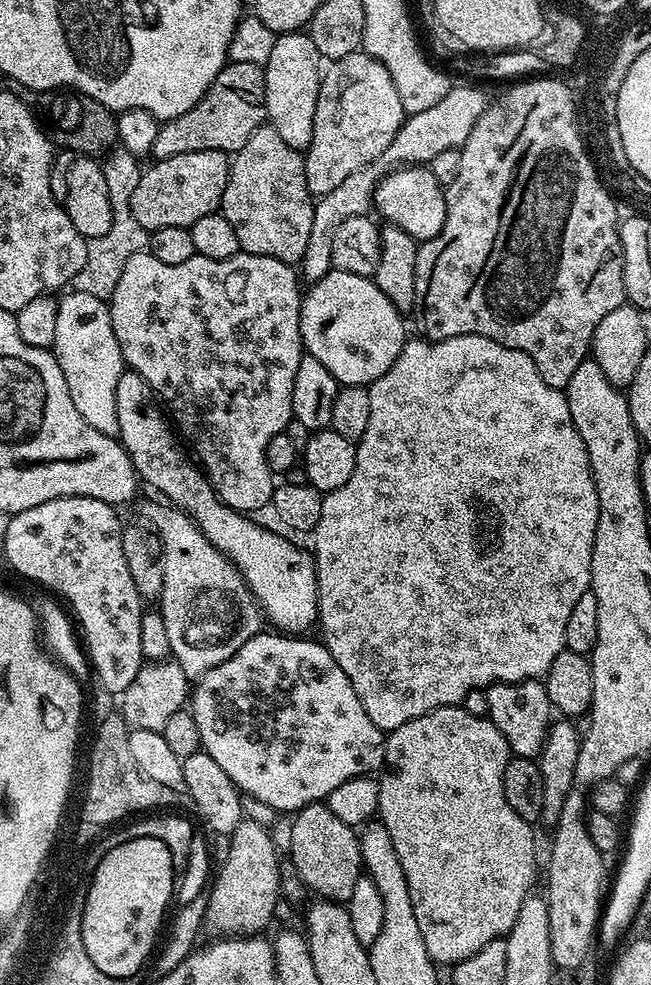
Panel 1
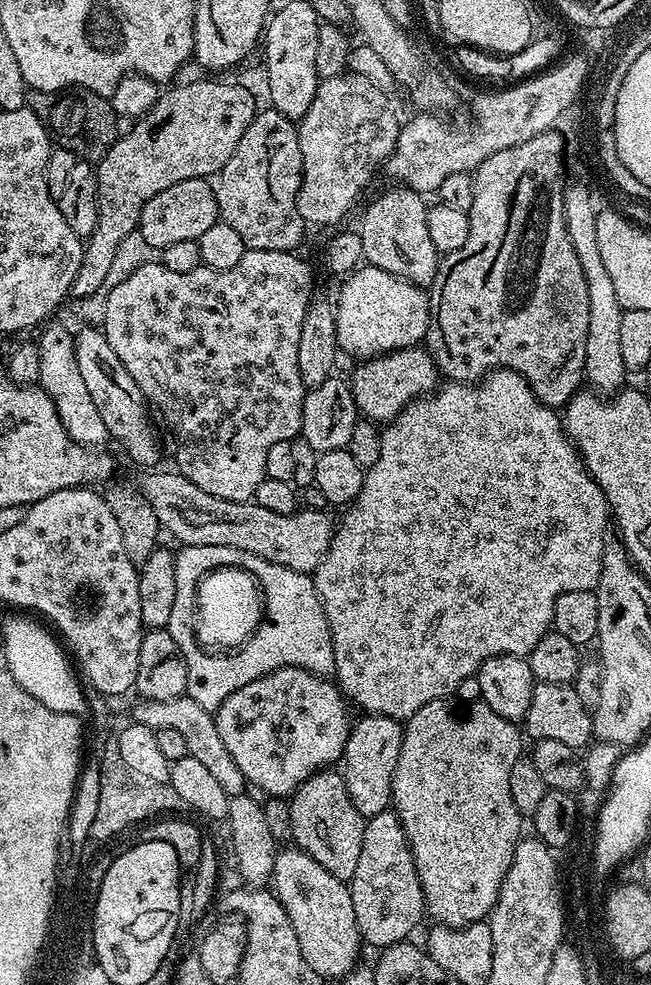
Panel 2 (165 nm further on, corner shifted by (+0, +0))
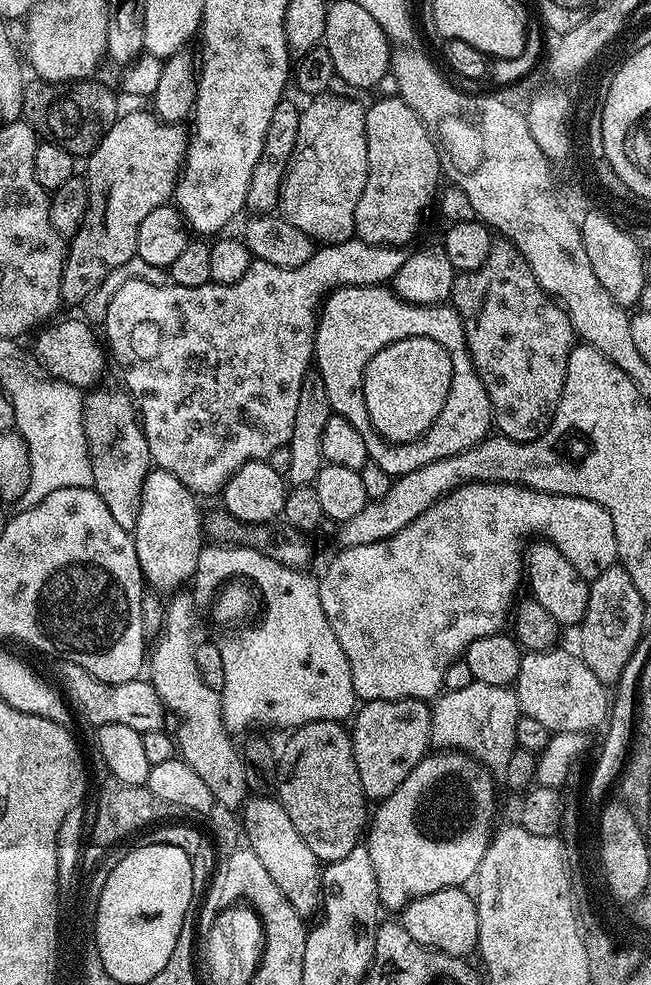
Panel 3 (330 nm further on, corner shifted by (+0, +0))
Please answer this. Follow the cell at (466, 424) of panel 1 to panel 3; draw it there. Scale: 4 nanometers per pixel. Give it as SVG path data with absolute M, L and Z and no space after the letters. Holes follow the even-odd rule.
M464 482L464 483L462 483L462 484L461 484L461 485L460 485L460 487L458 487L458 488L453 488L453 489L452 489L452 490L451 490L451 491L450 491L450 492L448 492L448 494L447 494L447 495L444 495L444 496L442 496L442 497L440 497L440 499L439 499L439 500L435 500L435 502L433 502L433 503L432 503L432 505L431 505L431 506L429 506L429 507L428 507L428 508L427 508L427 509L426 509L426 510L425 510L425 512L423 512L423 513L422 513L422 514L418 514L418 518L414 518L414 522L410 522L410 524L409 524L409 525L408 525L408 526L406 526L406 527L405 527L405 528L403 528L403 529L402 529L402 530L398 530L398 534L394 534L394 535L393 535L393 536L392 536L392 537L391 537L391 538L390 538L390 539L389 539L389 540L383 540L383 541L382 541L382 542L370 542L370 546L354 546L354 547L353 547L353 548L340 548L340 549L339 549L339 551L337 551L337 553L338 553L338 554L337 554L337 556L336 556L336 557L334 557L334 558L333 558L333 560L332 560L332 561L330 561L330 562L329 562L329 564L328 564L328 569L326 569L326 570L325 570L325 572L324 572L324 577L322 577L322 578L321 578L321 577L319 577L319 580L318 580L318 583L319 583L319 585L320 585L320 597L321 597L321 598L322 598L322 610L326 610L326 618L327 618L327 619L328 619L328 621L329 621L329 622L330 622L330 630L334 630L334 638L338 638L338 646L342 646L342 654L346 654L346 662L350 662L350 678L354 678L354 690L355 690L355 691L356 691L356 694L357 694L357 697L359 697L359 699L360 699L360 700L361 700L361 701L364 701L364 702L367 702L367 701L369 701L369 700L422 700L422 701L425 701L425 702L428 702L428 701L431 701L431 700L432 700L432 699L433 699L433 698L435 698L435 697L437 697L437 696L439 696L439 695L441 695L441 692L442 692L442 689L443 689L443 688L444 688L444 679L445 679L445 678L446 678L446 670L447 670L447 669L448 669L448 668L449 668L449 667L450 667L450 666L451 666L451 665L452 665L452 663L453 663L453 662L454 662L454 661L455 661L455 660L458 660L458 659L461 659L461 657L463 657L463 655L464 655L464 651L466 651L466 650L467 650L467 648L468 648L468 647L469 647L469 646L470 646L470 642L478 642L478 638L482 638L482 637L483 637L483 636L494 636L494 635L497 635L497 634L500 634L500 633L503 633L503 632L504 632L504 631L505 631L505 628L504 628L504 623L506 623L506 622L507 622L507 620L508 620L508 623L509 623L509 620L510 620L510 613L511 613L511 612L512 612L512 611L513 611L513 608L514 608L514 605L515 605L515 604L516 604L516 603L517 603L517 600L518 600L518 595L517 595L517 596L516 596L516 591L518 591L518 590L519 590L519 588L520 588L520 584L521 584L521 588L522 588L522 577L523 577L523 576L524 576L524 575L525 575L525 572L526 572L526 543L525 543L525 544L524 544L524 536L528 536L528 535L532 535L532 536L536 536L536 537L532 537L532 538L543 538L543 539L544 539L544 540L545 540L545 541L547 541L547 543L549 543L549 544L552 544L552 545L554 545L554 546L555 546L555 547L556 547L556 549L557 549L557 550L558 550L558 551L559 551L559 552L560 552L560 553L561 553L561 554L562 554L562 555L563 555L563 556L564 556L564 557L565 557L565 558L566 558L566 559L568 559L568 561L570 561L570 562L571 562L571 563L572 563L572 565L573 565L573 566L574 566L574 570L578 570L578 571L579 571L579 572L580 572L580 573L582 573L582 575L584 575L584 578L585 578L585 580L587 580L587 581L589 581L589 582L591 582L591 581L592 581L592 580L594 580L594 579L596 579L596 578L598 578L598 576L599 576L599 575L600 575L600 574L602 574L602 572L603 572L603 571L604 571L604 570L609 570L609 568L610 568L610 567L612 567L612 566L613 566L613 565L615 565L615 564L616 564L616 563L617 563L617 560L618 560L618 557L617 557L617 554L616 554L616 551L617 551L617 550L618 550L618 542L617 542L617 541L616 541L616 539L615 539L615 538L614 538L614 522L613 522L613 521L612 521L612 519L611 519L611 518L610 518L610 514L609 514L609 513L608 513L608 512L607 512L607 510L605 510L605 508L603 508L603 507L602 507L602 506L598 506L598 502L590 502L590 501L589 501L589 500L587 500L587 499L586 499L586 498L578 498L578 497L577 497L577 496L559 496L559 495L558 495L558 493L557 493L557 492L539 492L539 491L538 491L538 490L536 490L536 489L534 489L534 488L526 488L526 487L523 487L523 486L521 486L521 485L518 485L518 484L507 484L507 483L505 483L505 482Z

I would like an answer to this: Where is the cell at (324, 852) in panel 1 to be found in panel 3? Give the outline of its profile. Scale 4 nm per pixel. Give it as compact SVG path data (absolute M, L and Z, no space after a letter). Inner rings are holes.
M315 720L299 725L289 736L292 737L285 742L284 749L281 747L278 752L275 799L279 800L282 810L290 814L290 822L294 822L294 830L302 834L302 842L314 850L321 862L346 858L346 854L361 843L370 823L370 801L358 779L358 766L354 766L352 733L339 720Z

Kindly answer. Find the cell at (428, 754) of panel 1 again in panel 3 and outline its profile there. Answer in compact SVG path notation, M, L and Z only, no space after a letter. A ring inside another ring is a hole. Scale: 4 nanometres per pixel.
M473 680L472 684L464 687L463 690L445 691L443 694L435 697L430 711L432 717L430 718L428 735L431 743L437 749L455 750L476 760L489 773L503 773L504 767L509 762L512 752L518 747L516 742L516 727L522 715L520 703L518 702L515 691L511 687L486 686L486 682Z

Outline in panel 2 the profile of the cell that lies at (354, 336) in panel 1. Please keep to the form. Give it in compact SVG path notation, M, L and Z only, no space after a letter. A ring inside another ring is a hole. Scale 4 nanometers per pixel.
M366 266L357 269L343 281L340 288L340 297L335 297L334 307L336 310L336 343L341 353L349 352L355 358L371 358L374 356L383 356L385 352L396 352L400 348L415 348L427 337L428 323L430 322L430 310L428 309L428 292L419 284L411 284L394 274L386 274L386 270Z

